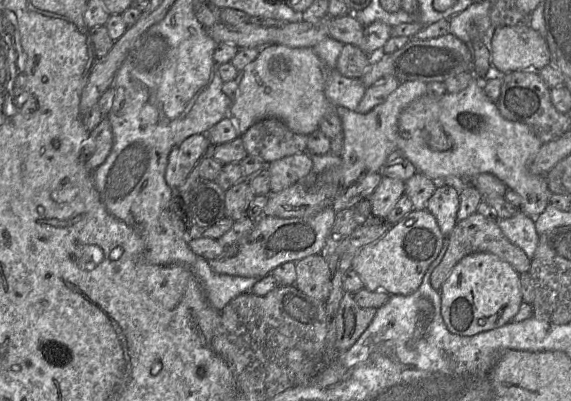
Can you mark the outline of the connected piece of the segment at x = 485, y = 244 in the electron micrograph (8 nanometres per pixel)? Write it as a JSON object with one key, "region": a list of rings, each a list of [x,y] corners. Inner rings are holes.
{"region":[[[475,212],[459,221],[448,235],[449,247],[441,263],[431,274],[431,285],[435,290],[442,288],[453,268],[467,255],[475,253],[490,253],[509,263],[519,274],[528,273],[531,260],[519,247],[512,244],[503,234],[496,221]]]}

